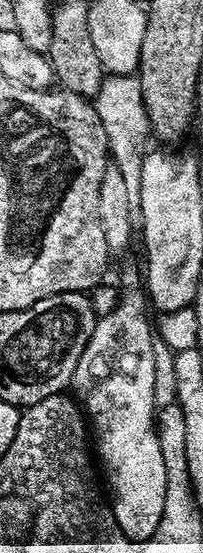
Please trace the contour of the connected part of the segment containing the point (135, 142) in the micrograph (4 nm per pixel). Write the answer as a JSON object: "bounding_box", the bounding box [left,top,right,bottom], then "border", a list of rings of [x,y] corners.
{"bounding_box":[93,76,151,222],"border":[[[108,76],[104,80],[103,86],[100,87],[99,94],[94,97],[93,104],[101,123],[105,127],[110,158],[125,179],[125,188],[129,195],[129,215],[132,222],[142,222],[143,216],[139,204],[141,203],[141,167],[143,166],[145,149],[139,145],[145,144],[147,137],[149,138],[151,120],[147,118],[147,112],[143,106],[141,83],[138,76]]]}

